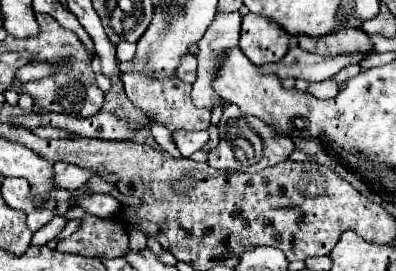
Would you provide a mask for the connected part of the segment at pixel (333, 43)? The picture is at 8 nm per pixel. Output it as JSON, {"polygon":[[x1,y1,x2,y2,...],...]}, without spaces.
{"polygon":[[340,29,322,39,298,37,298,45,308,53,318,53,322,57,338,57,338,53,372,53,372,39,362,33,362,29]]}

